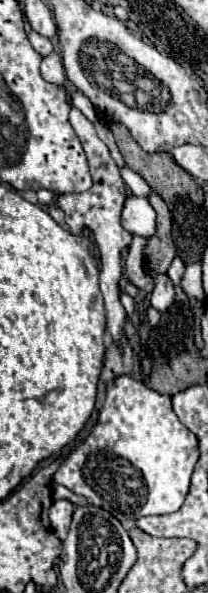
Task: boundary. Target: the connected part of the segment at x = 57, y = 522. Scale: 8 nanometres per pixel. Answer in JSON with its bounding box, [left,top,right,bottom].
[50,500,74,540]

